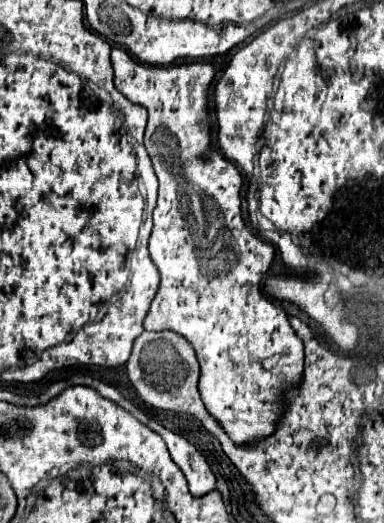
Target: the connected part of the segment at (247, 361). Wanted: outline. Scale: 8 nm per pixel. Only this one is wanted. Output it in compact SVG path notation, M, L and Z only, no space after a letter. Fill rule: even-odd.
M113 47L112 69L116 89L124 93L132 103L140 103L148 109L148 127L144 133L144 145L148 149L148 155L152 159L160 183L158 205L154 209L156 227L152 229L150 237L150 257L158 265L158 269L162 269L162 279L158 293L152 299L150 311L144 319L144 329L146 331L170 329L184 335L194 345L200 361L198 389L208 413L216 421L220 421L220 425L226 429L226 433L234 443L254 443L274 431L274 423L284 411L282 387L296 385L300 381L304 365L304 345L290 327L284 309L272 305L260 291L262 277L266 275L274 259L274 247L256 237L242 219L240 211L242 175L224 155L210 149L210 119L206 115L208 107L206 89L214 77L214 67L208 63L182 63L168 67L144 65L138 63L128 51Z

